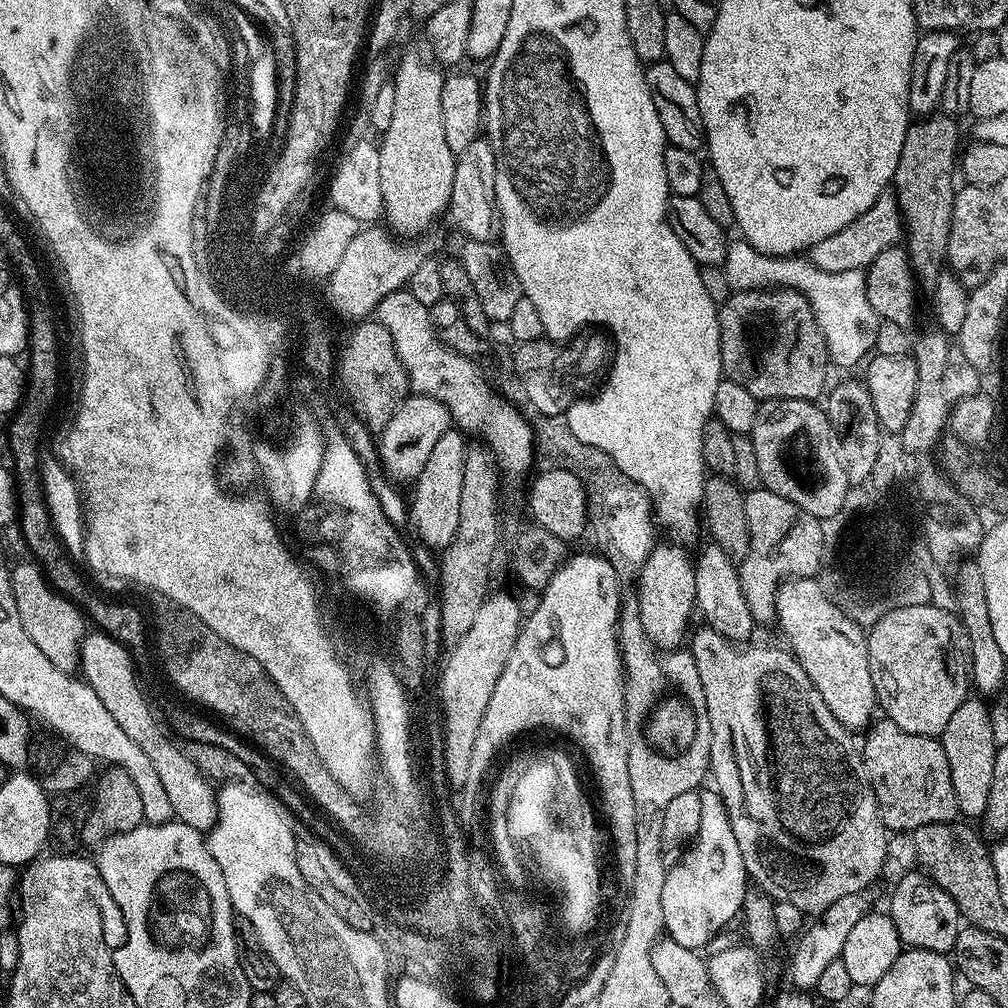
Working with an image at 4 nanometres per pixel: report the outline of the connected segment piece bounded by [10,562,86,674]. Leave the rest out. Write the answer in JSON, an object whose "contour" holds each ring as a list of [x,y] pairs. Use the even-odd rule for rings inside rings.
{"contour":[[[13,563],[10,568],[12,578],[12,593],[18,606],[18,618],[22,618],[22,627],[30,634],[30,642],[58,666],[58,670],[72,674],[77,671],[80,662],[80,644],[86,635],[86,616],[83,611],[67,596],[61,596],[48,579],[39,564]]]}

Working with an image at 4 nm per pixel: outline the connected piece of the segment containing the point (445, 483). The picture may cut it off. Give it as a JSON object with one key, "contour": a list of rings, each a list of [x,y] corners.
{"contour":[[[449,430],[434,442],[434,451],[426,458],[426,466],[422,466],[422,474],[414,482],[410,524],[430,547],[437,550],[448,548],[450,542],[454,542],[454,534],[458,534],[458,506],[462,499],[462,470],[467,453],[465,433]]]}

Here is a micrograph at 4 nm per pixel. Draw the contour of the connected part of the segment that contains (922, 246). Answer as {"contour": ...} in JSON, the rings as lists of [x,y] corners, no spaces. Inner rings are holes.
{"contour":[[[943,110],[913,119],[906,130],[906,142],[902,142],[898,170],[892,179],[896,205],[904,217],[908,263],[912,265],[913,273],[921,285],[935,285],[946,268],[954,195],[952,172],[954,176],[958,168],[958,153],[962,148],[960,128],[956,124],[959,124],[957,117]]]}

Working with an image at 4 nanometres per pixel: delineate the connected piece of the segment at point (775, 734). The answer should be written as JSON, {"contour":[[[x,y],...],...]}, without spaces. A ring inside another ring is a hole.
{"contour":[[[701,626],[696,633],[693,631],[690,636],[690,651],[694,658],[694,666],[698,666],[698,678],[702,678],[702,690],[706,694],[706,706],[708,717],[712,723],[712,741],[710,742],[710,776],[716,779],[715,791],[719,792],[722,802],[726,806],[726,814],[730,818],[730,824],[734,830],[734,838],[738,838],[738,848],[742,850],[742,862],[746,866],[749,877],[756,880],[757,885],[771,889],[777,897],[789,900],[800,912],[812,912],[819,914],[824,912],[838,898],[846,898],[846,894],[863,892],[870,888],[880,876],[884,868],[884,859],[888,856],[888,839],[890,833],[885,828],[876,795],[872,789],[872,783],[868,777],[868,771],[864,765],[864,754],[858,740],[855,740],[853,733],[822,702],[822,694],[816,689],[816,684],[810,682],[804,667],[800,661],[792,655],[787,647],[771,648],[768,644],[752,644],[753,642],[740,643],[726,639],[721,632]]]}

